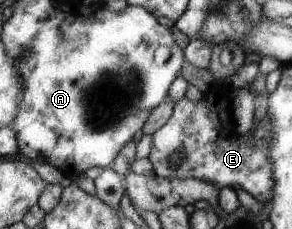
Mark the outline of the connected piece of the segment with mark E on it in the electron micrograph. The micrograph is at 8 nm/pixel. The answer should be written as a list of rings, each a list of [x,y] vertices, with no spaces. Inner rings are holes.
[[[182,97],[174,106],[172,117],[152,134],[152,147],[149,160],[156,176],[170,179],[204,179],[216,187],[235,188],[240,185],[259,202],[268,204],[272,199],[272,163],[268,159],[268,143],[272,138],[272,119],[262,117],[246,135],[234,139],[232,135],[232,117],[224,113],[220,119],[218,113],[212,113],[206,99],[198,103]],[[180,153],[180,161],[172,161],[172,155]]]

